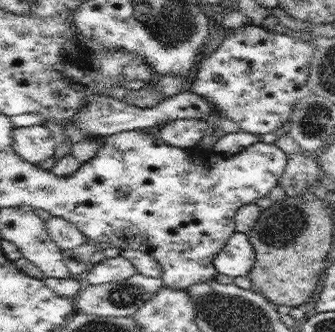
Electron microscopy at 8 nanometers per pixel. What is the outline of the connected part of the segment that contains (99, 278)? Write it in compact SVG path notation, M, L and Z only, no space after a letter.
M122 254L111 259L104 259L97 263L89 272L86 279L90 284L108 284L119 280L126 280L136 276L139 270L136 265Z

